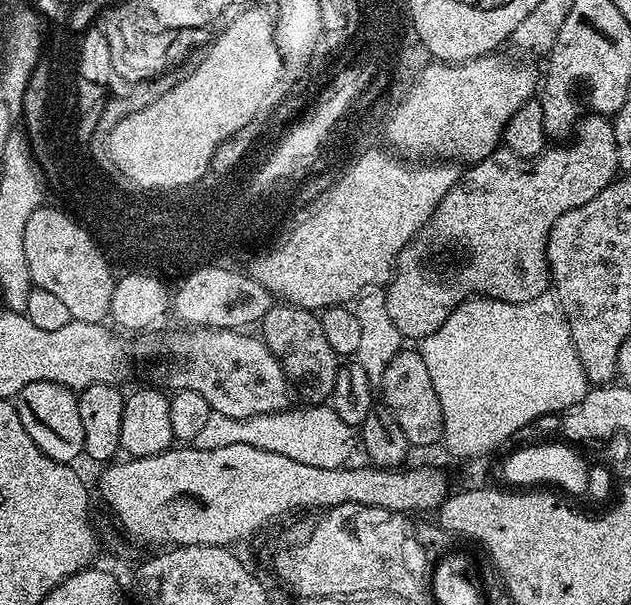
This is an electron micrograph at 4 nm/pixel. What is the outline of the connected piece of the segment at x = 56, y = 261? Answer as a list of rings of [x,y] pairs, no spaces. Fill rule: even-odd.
[[[47,208],[33,211],[29,223],[25,223],[25,263],[29,263],[32,286],[57,295],[72,321],[106,322],[116,283],[116,278],[111,277],[112,266],[100,261],[92,248],[91,233],[70,212]]]

